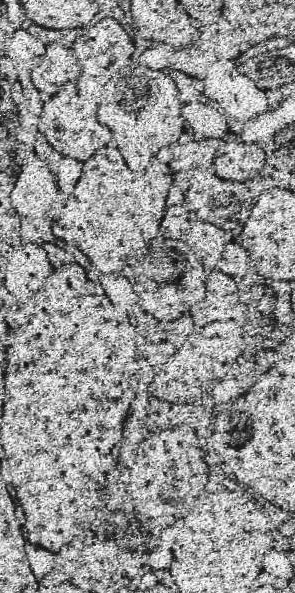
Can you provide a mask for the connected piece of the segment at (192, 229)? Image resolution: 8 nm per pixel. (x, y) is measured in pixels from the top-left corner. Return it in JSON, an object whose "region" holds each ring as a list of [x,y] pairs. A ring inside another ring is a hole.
{"region":[[[191,222],[187,230],[187,246],[199,256],[207,270],[215,270],[225,252],[225,232],[205,222]]]}

